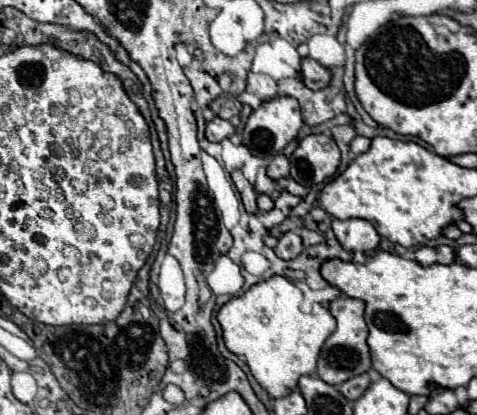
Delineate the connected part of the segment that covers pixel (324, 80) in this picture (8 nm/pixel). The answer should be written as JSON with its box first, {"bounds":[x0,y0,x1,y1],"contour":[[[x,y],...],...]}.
{"bounds":[300,57,330,89],"contour":[[[304,57],[300,63],[300,79],[308,89],[324,89],[330,83],[330,71],[318,61]]]}

